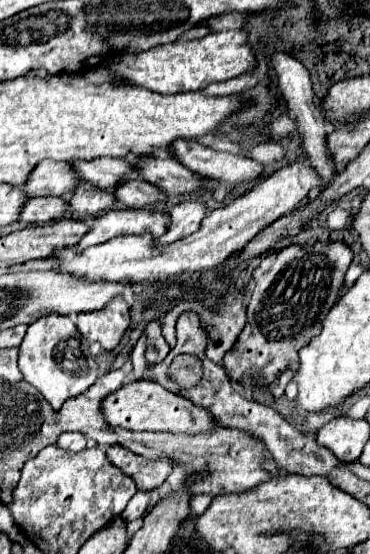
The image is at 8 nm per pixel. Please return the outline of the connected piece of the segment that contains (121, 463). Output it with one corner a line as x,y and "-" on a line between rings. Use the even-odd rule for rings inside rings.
111,446
107,450
107,458
121,468
123,474
129,474
137,482
139,490
153,490
155,486
163,484
163,480
175,468
173,458
145,458
123,446

